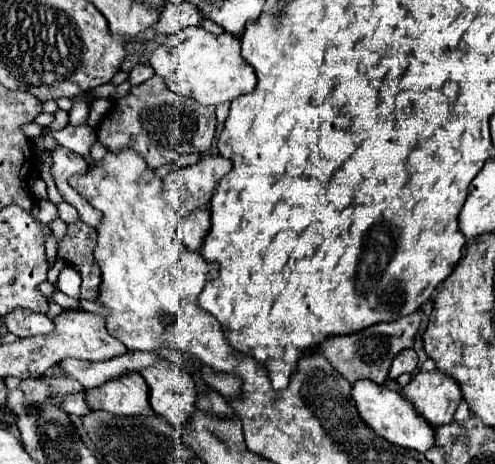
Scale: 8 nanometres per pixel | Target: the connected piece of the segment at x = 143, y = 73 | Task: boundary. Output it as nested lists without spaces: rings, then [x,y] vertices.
[[[135,66],[135,68],[131,70],[131,74],[129,74],[129,82],[131,82],[133,86],[137,86],[137,84],[149,80],[153,74],[155,74],[155,72],[153,72],[151,66]]]

